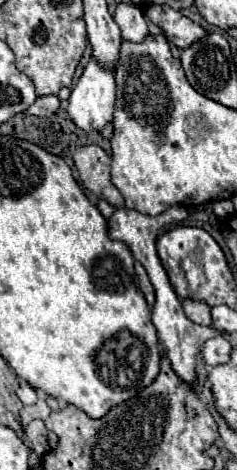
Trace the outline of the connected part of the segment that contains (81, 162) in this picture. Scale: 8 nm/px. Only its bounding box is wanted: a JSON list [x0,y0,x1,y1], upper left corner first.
[72,146,124,208]

